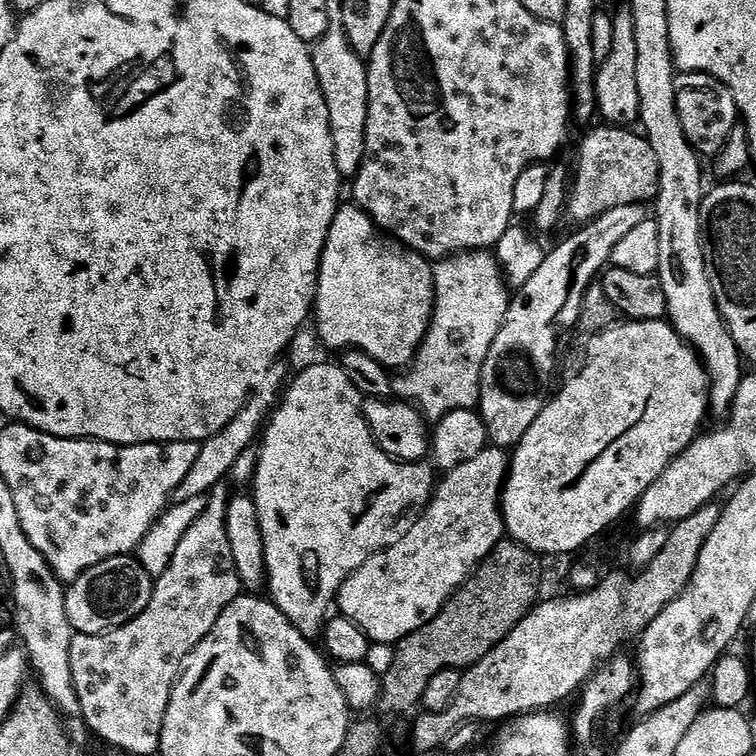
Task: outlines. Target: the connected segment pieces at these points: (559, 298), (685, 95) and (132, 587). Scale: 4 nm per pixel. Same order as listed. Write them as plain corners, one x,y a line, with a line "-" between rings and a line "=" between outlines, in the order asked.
647,203
614,206
614,210
606,210
606,214
594,218
589,224
577,227
573,231
576,233
566,237
553,252
551,249
545,255
542,266
538,266
538,270
530,277
530,282
526,282
511,297
508,317
498,330
498,338
494,338
494,346
490,346
490,354
486,354
480,379
478,411
480,417
486,422
489,441
495,447
505,450
515,449
520,439
526,434
526,430
534,426
534,418
542,414
553,391
552,375
556,372
556,351
560,348
559,342
556,341
556,328
575,329
579,325
586,290
591,284
597,283
601,273
609,267
615,246
630,230
649,219
650,208
=
680,72
674,86
674,102
678,106
678,122
682,122
682,134
686,134
690,146
701,157
714,158
738,126
732,91
705,72
=
135,555
115,556
106,562
98,562
98,566
86,570
77,580
73,580
67,585
64,594
66,614
72,623
73,633
82,636
97,636
103,632
113,632
114,629
138,618
138,614
142,614
142,610
146,610
146,606
150,602
153,583
154,578
150,574
146,574
146,570
140,565

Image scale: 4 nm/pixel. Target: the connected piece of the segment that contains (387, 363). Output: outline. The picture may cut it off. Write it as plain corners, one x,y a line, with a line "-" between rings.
341,203
334,214
334,222
330,222
326,246
322,250
322,258
320,259
320,281
316,283
314,324
316,320
316,332
320,335
321,342
328,348
365,352
367,356
374,358
381,366
389,370
407,369
408,365
415,360
416,352
420,348
420,343
423,342
432,321
432,307
436,305
436,287
434,286
432,269
433,265
425,257
419,256
417,252
412,251
411,248
407,248
399,240
387,234
382,234
381,229
376,227
376,223
362,209
357,208
355,203

